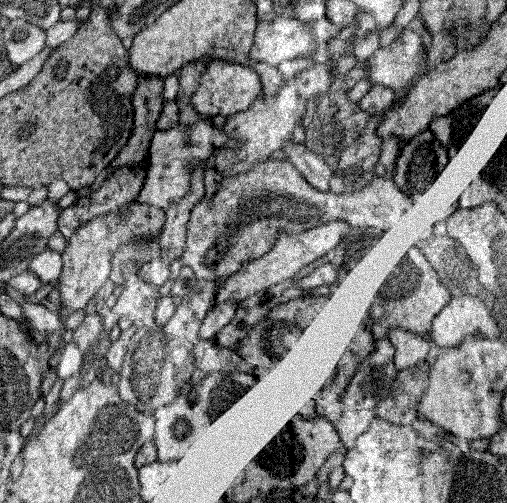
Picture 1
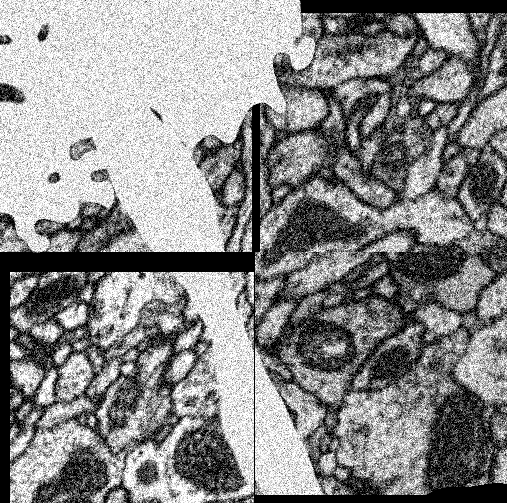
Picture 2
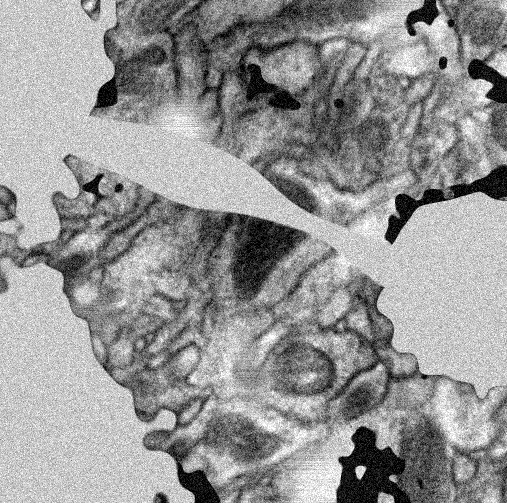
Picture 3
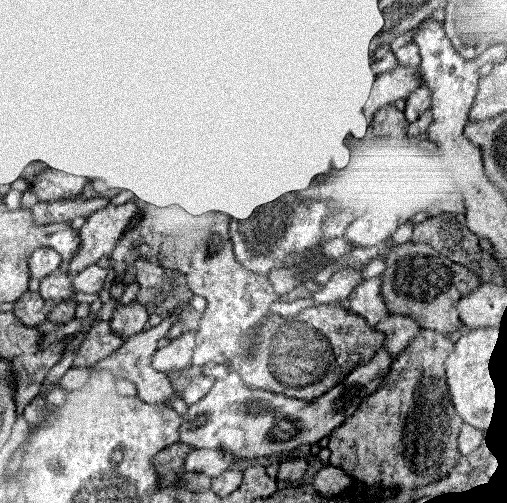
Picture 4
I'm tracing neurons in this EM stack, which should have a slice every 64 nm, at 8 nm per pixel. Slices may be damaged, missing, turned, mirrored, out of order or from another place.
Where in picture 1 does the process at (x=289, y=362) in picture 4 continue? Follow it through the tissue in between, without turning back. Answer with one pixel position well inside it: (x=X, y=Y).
(x=280, y=350)

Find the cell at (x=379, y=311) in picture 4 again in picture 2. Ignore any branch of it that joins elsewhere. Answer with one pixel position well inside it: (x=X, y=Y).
(x=385, y=287)

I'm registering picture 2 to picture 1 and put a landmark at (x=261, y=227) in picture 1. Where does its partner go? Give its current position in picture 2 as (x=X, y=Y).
(x=313, y=251)

